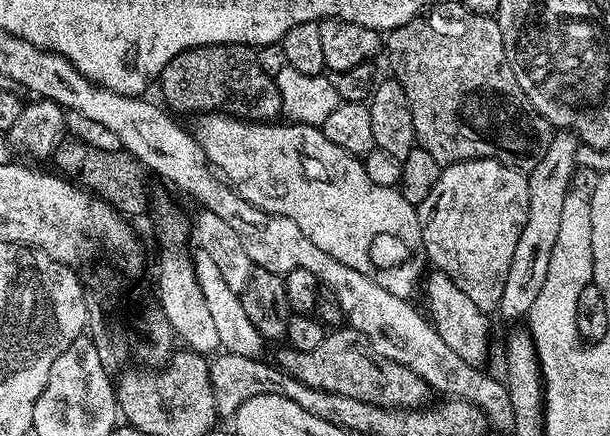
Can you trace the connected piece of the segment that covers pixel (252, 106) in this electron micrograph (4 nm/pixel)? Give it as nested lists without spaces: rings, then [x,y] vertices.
[[[201,45],[186,49],[166,64],[160,78],[161,85],[161,100],[175,114],[220,112],[244,121],[270,123],[282,113],[275,78],[264,73],[257,62],[255,50],[249,45]]]

